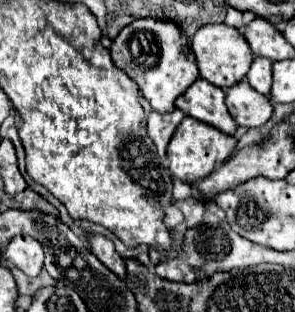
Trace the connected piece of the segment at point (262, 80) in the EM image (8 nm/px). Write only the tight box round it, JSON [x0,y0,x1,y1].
[247,57,273,95]

